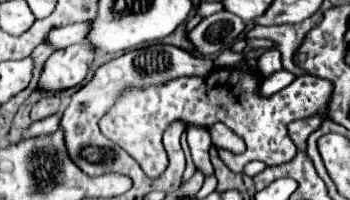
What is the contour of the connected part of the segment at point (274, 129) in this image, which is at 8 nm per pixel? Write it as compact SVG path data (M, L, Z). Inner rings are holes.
M247 58L247 62L251 64L251 72L247 74L235 72L233 68L221 68L211 72L207 78L177 78L171 80L171 84L163 84L159 88L131 88L121 94L117 104L101 120L101 132L121 146L131 158L135 158L150 178L158 177L168 165L161 136L165 128L177 118L181 118L187 126L193 124L209 128L215 122L233 126L235 134L243 136L247 144L243 154L219 150L221 160L233 172L243 172L243 166L251 160L261 160L267 166L289 162L297 154L297 147L287 134L287 124L323 112L331 96L331 82L323 78L301 76L275 96L259 98L259 72L255 72L255 58Z

